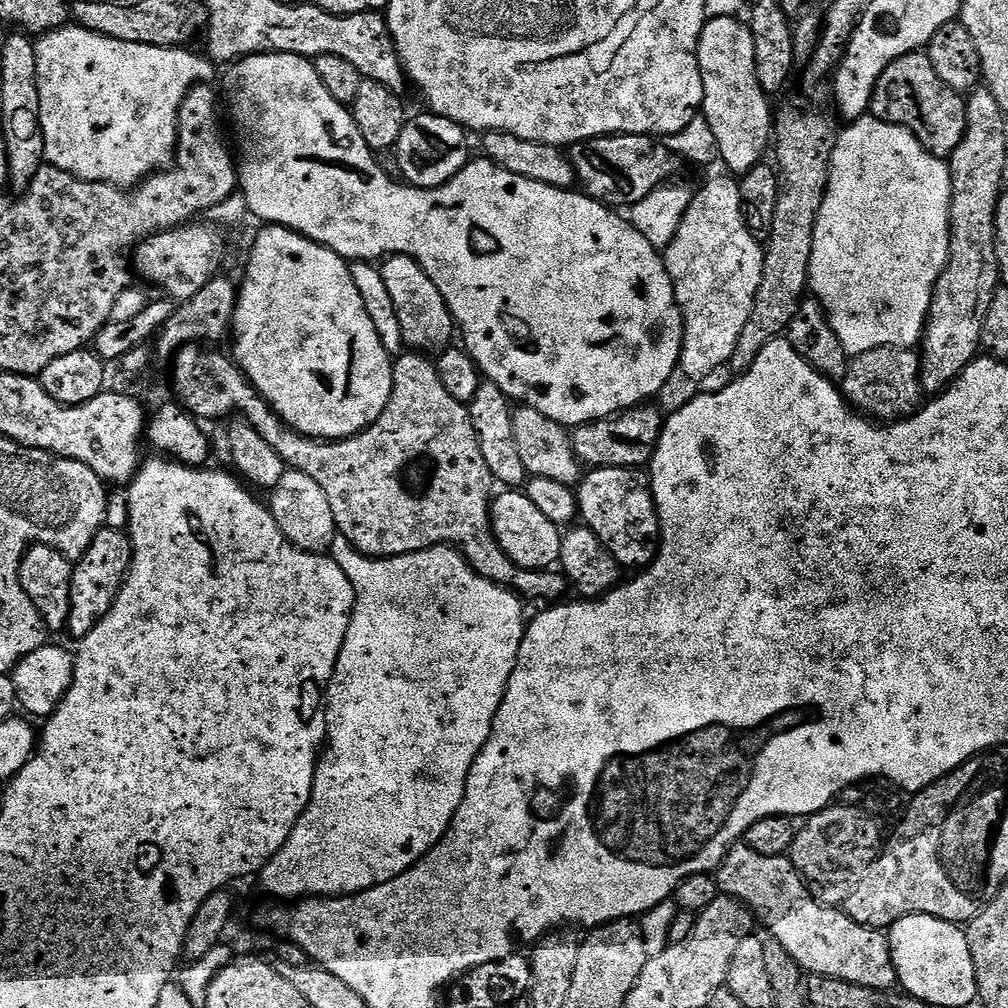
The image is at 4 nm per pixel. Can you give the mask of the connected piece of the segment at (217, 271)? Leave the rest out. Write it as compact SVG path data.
M189 222L179 228L168 228L165 232L155 232L140 241L134 249L134 268L152 284L164 288L163 295L177 302L194 298L206 282L221 275L224 255L228 252L225 229L219 223L196 224Z

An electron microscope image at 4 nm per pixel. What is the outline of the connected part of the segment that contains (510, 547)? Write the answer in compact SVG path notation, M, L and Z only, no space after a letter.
M504 490L490 505L492 531L502 550L519 568L548 570L560 559L561 529L523 491Z

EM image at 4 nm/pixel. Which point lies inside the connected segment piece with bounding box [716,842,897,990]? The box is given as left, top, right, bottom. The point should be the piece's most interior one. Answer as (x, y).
(825, 942)

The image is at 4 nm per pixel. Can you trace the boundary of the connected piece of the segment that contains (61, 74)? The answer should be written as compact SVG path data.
M65 26L55 32L45 32L35 41L36 61L40 78L40 125L44 130L44 159L51 167L61 168L63 172L74 174L83 180L97 180L103 184L118 184L121 186L136 186L149 176L169 167L178 152L178 137L180 134L180 107L188 96L188 91L201 82L211 81L211 59L199 56L196 52L187 52L184 46L158 46L143 44L140 41L128 42L118 38L103 36L91 32L89 28Z

